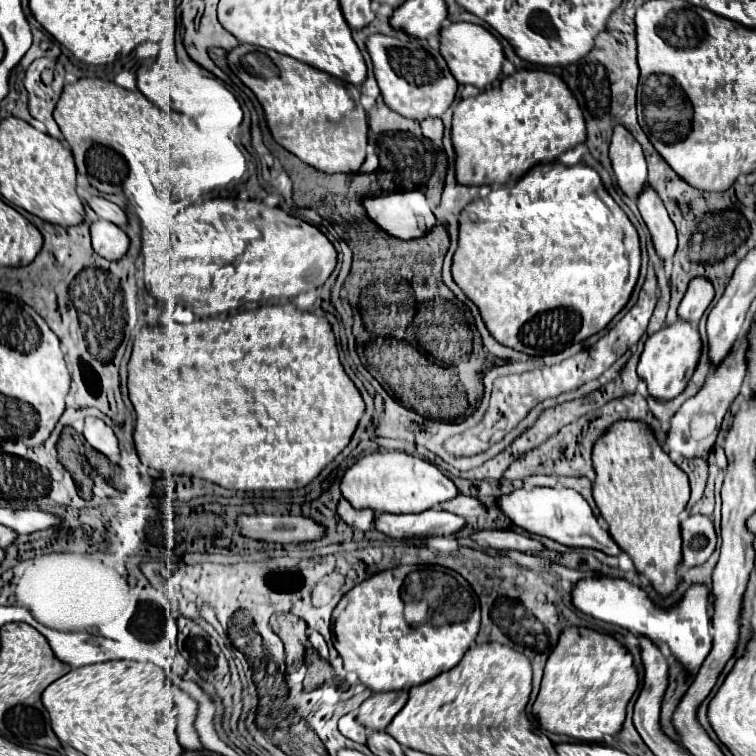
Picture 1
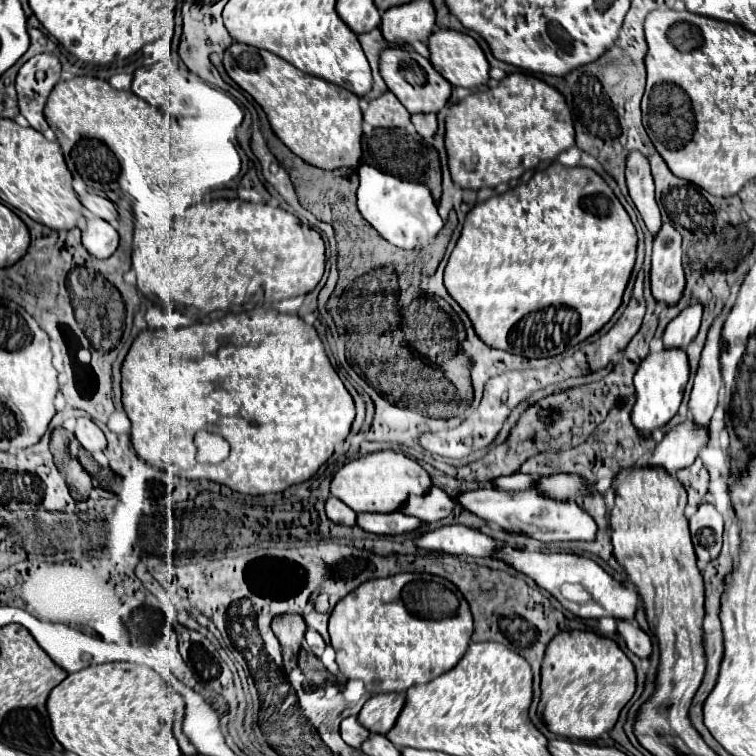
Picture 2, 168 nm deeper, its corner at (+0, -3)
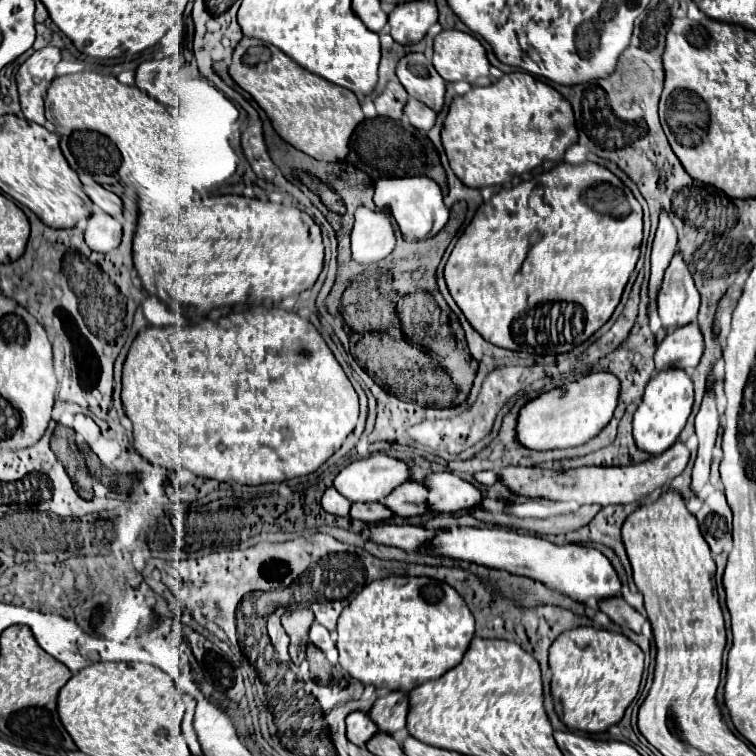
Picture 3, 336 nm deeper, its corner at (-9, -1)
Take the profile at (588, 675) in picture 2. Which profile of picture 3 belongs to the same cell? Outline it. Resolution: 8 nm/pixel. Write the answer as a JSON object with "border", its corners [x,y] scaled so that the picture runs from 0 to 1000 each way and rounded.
{"border":[[[786,829],[746,835],[728,856],[730,917],[741,917],[743,954],[757,967],[794,970],[815,959],[844,919],[852,864],[823,837]]]}

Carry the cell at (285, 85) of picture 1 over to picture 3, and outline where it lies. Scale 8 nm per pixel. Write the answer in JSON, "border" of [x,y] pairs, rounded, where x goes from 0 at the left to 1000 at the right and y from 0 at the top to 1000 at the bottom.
{"border":[[[323,49],[310,65],[302,94],[307,104],[354,149],[365,176],[376,187],[421,213],[452,213],[460,208],[463,184],[471,168],[481,160],[479,142],[466,120],[405,94],[362,60],[331,49]]]}

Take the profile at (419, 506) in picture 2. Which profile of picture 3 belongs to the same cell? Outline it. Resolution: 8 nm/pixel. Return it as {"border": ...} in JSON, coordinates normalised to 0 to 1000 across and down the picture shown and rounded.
{"border":[[[534,639],[508,660],[508,668],[529,684],[561,681],[569,676],[566,644],[558,639]]]}

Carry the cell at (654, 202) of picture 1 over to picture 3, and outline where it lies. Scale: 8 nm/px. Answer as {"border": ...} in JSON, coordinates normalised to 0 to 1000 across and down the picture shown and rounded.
{"border":[[[894,332],[886,353],[881,353],[881,364],[870,385],[870,417],[878,435],[902,433],[921,425],[923,406],[926,390],[921,385],[918,369],[902,343],[902,335]]]}

